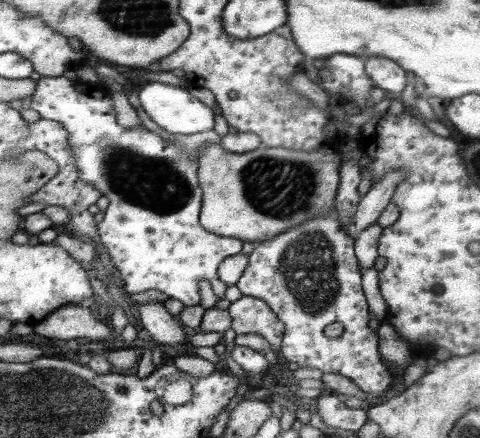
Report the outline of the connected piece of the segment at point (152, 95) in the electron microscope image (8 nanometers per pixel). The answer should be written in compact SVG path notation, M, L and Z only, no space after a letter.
M150 82L145 86L139 86L140 106L144 108L145 113L151 117L155 124L159 125L163 130L171 134L197 134L205 132L213 128L213 112L211 108L199 104L195 96L191 96L187 92L186 87L176 87L170 84L160 82Z

